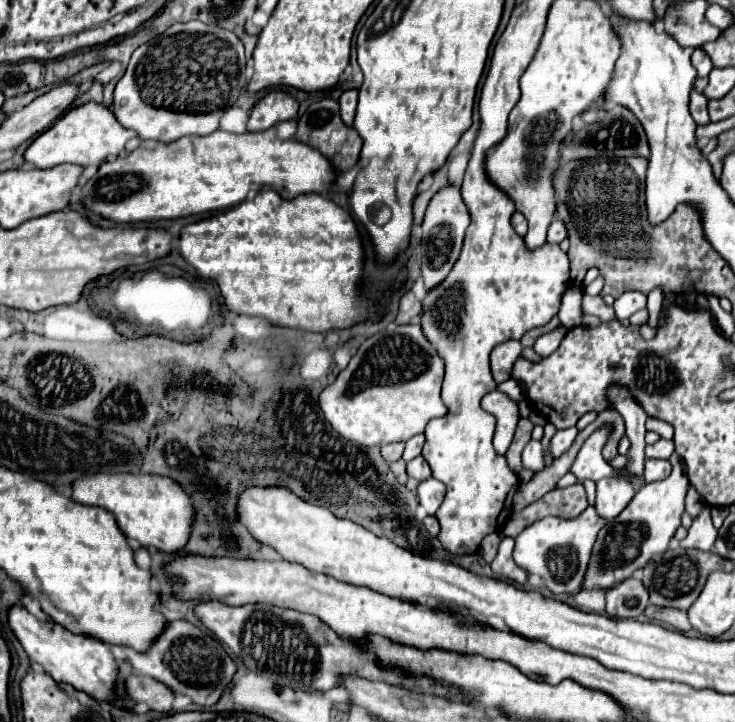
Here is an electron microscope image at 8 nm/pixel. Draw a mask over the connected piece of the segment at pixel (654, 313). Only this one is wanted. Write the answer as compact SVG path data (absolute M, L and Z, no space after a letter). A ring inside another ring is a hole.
M652 290L652 294L648 294L648 312L650 312L650 326L656 324L658 320L658 314L662 310L662 294L660 290Z

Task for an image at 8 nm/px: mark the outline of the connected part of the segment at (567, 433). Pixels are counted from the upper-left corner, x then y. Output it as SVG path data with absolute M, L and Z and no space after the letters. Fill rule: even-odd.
M576 426L558 430L558 432L554 434L554 438L552 438L552 456L554 456L554 458L562 456L562 454L570 448L570 444L574 442L576 434L578 434L578 428L576 428Z

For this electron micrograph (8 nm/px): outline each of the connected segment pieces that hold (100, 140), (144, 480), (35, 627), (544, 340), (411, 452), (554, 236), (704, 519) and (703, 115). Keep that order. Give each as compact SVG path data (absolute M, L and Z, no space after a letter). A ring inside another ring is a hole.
M88 102L70 108L48 130L36 136L34 142L26 148L24 160L34 168L54 168L64 162L78 164L78 166L90 166L90 164L98 166L108 156L118 156L130 138L136 138L136 132L126 130L122 124L118 124L116 116L106 106Z
M96 474L96 478L76 478L72 482L72 498L80 504L100 506L114 514L120 530L136 538L142 546L154 546L167 554L183 551L192 528L192 504L188 494L170 478L158 474Z
M22 604L10 606L8 624L10 624L14 636L18 638L18 642L22 644L22 648L26 650L28 658L32 662L40 664L56 682L72 684L74 688L90 694L98 702L114 700L112 688L116 682L118 666L116 666L116 660L114 660L110 648L104 642L100 642L92 636L80 636L80 634L68 632L68 628L64 628L62 624L38 620Z
M560 324L560 326L554 328L552 332L546 332L546 334L538 336L536 342L534 342L534 352L540 354L540 356L548 356L548 354L552 354L552 352L558 348L558 344L562 342L562 336L564 336L566 332L568 332L568 328Z
M416 434L412 436L408 442L406 442L406 450L404 450L404 460L410 462L412 458L416 458L420 452L422 452L422 446L424 446L424 434Z
M554 220L552 224L550 224L550 228L548 228L548 242L550 244L558 244L558 242L562 242L566 238L566 228L564 228L564 224L560 222L560 220Z
M704 504L702 512L694 518L688 536L684 540L680 540L682 548L698 548L698 550L712 550L714 540L718 536L718 530L712 524L710 518L710 506Z
M690 96L690 114L692 118L698 122L698 126L708 126L710 124L710 116L706 110L706 98L704 96Z

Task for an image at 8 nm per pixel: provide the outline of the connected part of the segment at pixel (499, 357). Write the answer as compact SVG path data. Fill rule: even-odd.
M508 340L508 342L502 342L498 344L492 354L490 354L490 368L492 368L492 374L494 374L494 380L500 384L504 380L510 378L510 372L512 372L512 364L516 362L516 358L522 354L522 344L516 340Z

